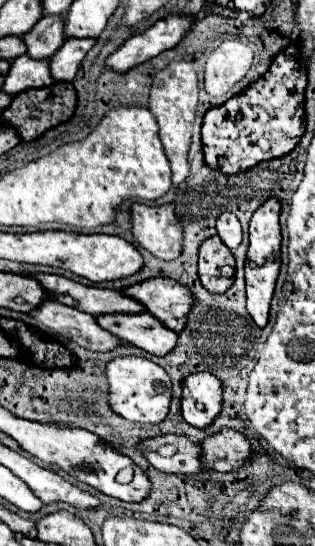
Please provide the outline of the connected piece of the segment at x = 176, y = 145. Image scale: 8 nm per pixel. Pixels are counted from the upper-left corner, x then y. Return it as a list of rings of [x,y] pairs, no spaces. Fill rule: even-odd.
[[[180,60],[180,62],[170,62],[164,70],[160,70],[154,76],[152,90],[150,90],[150,112],[156,116],[158,126],[160,126],[160,140],[164,144],[164,152],[170,160],[172,168],[172,184],[184,182],[188,176],[188,148],[190,148],[190,138],[192,138],[192,122],[194,122],[194,112],[198,104],[198,74],[192,62]]]

